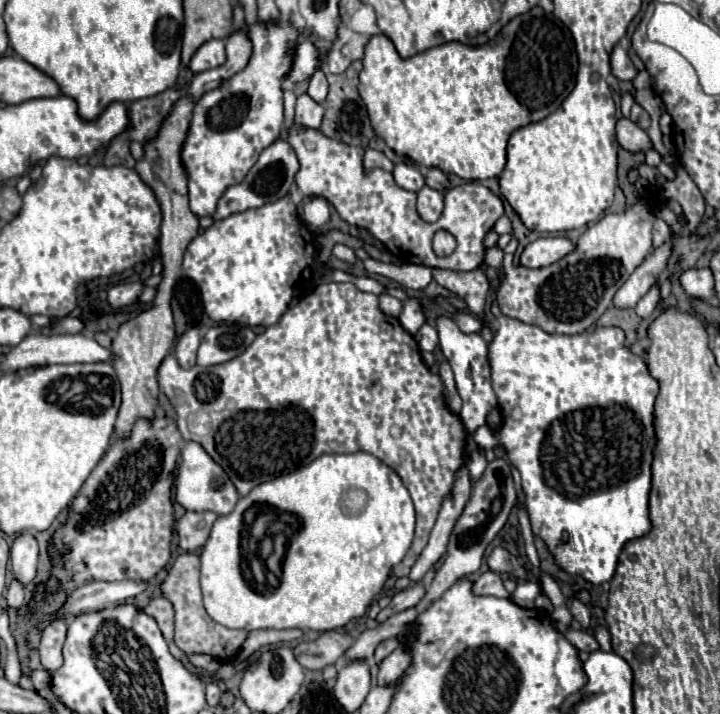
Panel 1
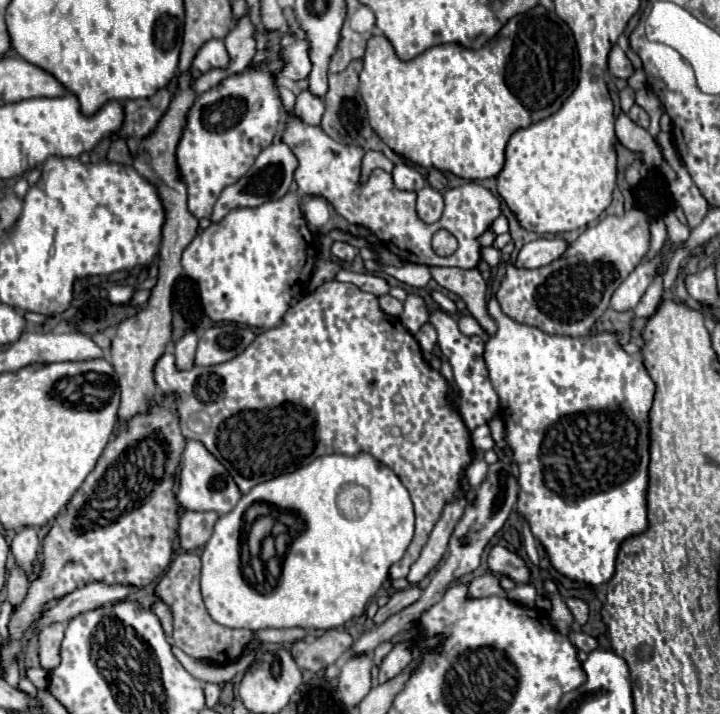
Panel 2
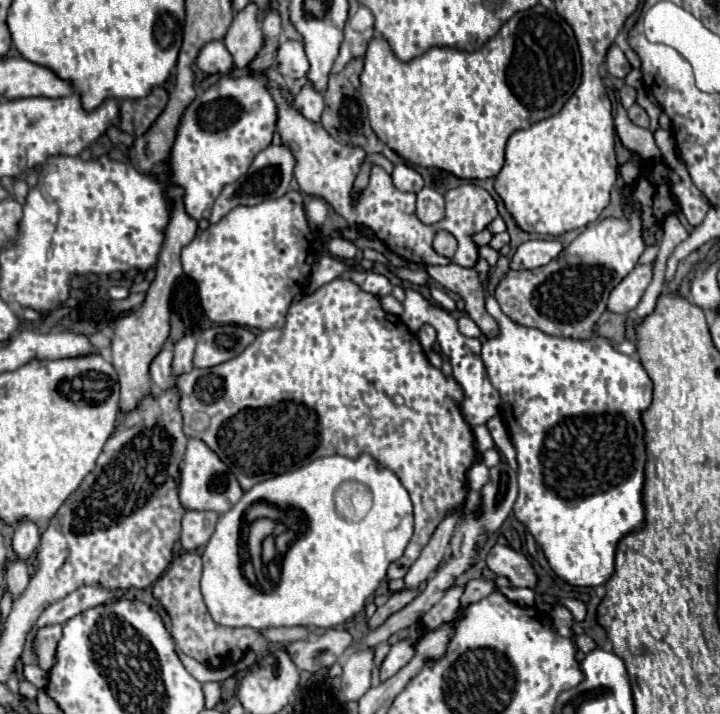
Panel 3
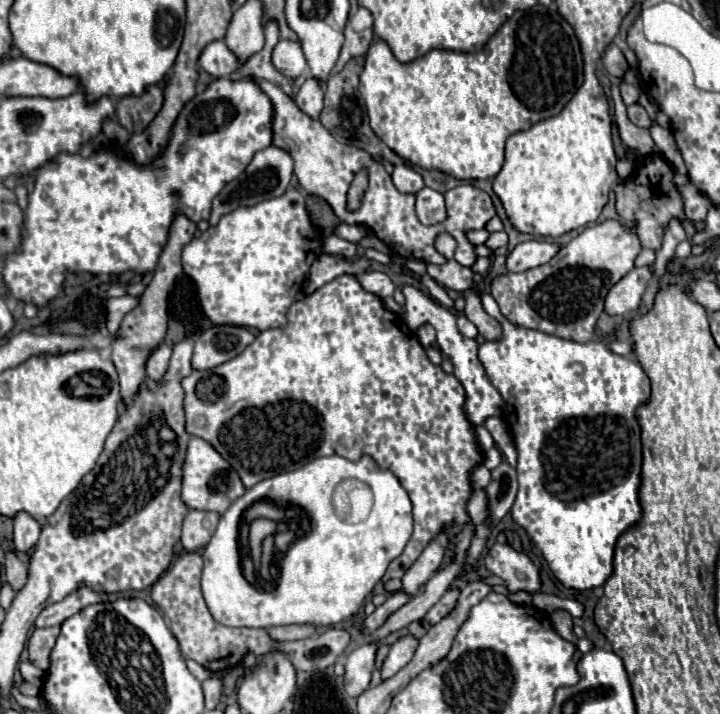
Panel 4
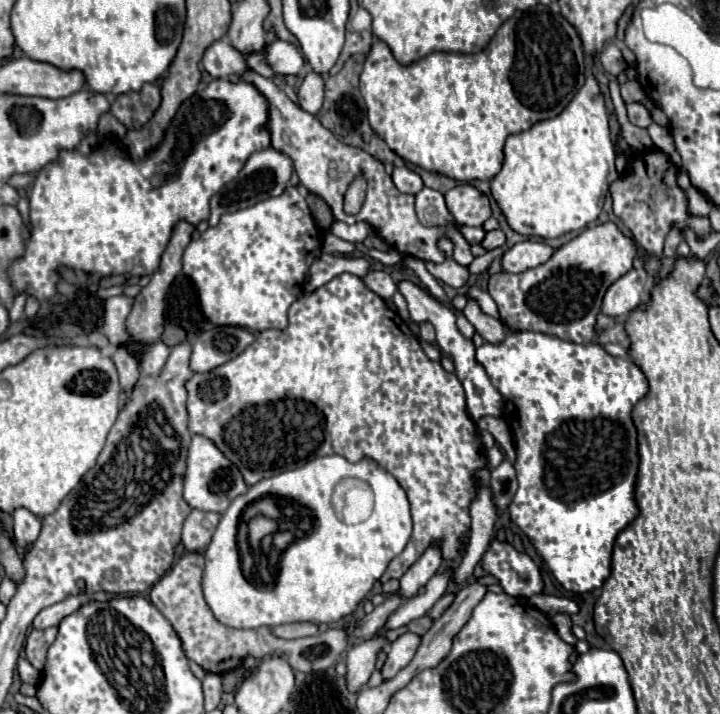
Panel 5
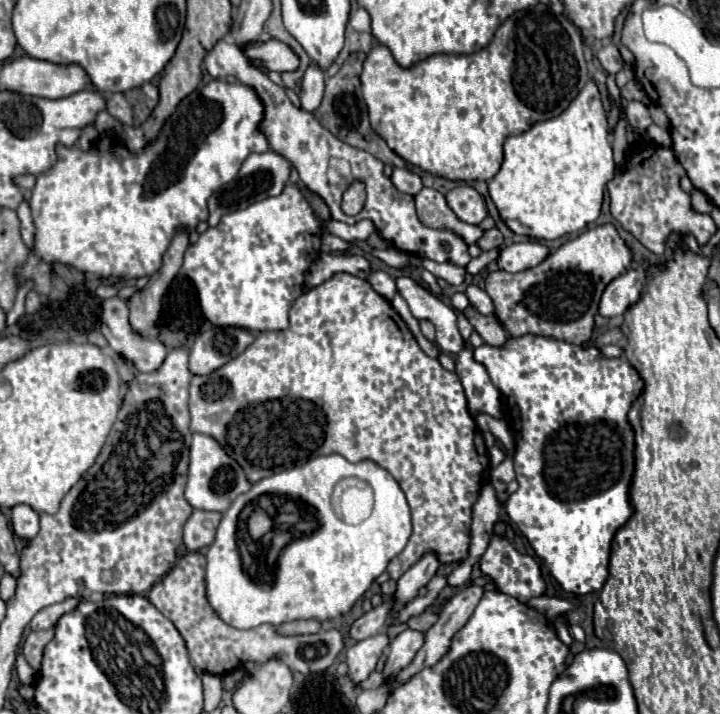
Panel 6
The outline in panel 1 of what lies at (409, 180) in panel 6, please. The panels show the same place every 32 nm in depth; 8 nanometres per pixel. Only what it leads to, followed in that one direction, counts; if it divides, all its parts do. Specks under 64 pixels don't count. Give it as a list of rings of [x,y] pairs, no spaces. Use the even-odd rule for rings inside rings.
[[[400,162],[394,166],[394,180],[400,188],[404,190],[412,190],[412,192],[418,192],[422,186],[424,186],[424,174],[422,170],[412,164],[412,162]]]

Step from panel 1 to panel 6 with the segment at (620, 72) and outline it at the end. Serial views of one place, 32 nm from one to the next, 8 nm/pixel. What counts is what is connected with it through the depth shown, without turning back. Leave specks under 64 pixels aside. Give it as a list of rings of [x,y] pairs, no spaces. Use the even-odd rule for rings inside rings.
[[[612,42],[604,44],[598,52],[600,52],[600,54],[598,54],[598,60],[600,60],[602,68],[604,68],[608,74],[618,74],[618,72],[624,68],[624,62],[622,62],[622,58],[620,58],[620,52],[618,52],[618,48],[616,48]]]

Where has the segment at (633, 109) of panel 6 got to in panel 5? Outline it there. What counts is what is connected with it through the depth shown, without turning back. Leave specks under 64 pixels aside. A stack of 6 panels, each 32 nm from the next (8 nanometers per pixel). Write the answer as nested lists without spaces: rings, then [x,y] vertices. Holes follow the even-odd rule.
[[[634,102],[634,104],[628,104],[628,120],[640,128],[648,128],[652,124],[652,116],[648,114],[648,110],[640,104],[640,102]]]

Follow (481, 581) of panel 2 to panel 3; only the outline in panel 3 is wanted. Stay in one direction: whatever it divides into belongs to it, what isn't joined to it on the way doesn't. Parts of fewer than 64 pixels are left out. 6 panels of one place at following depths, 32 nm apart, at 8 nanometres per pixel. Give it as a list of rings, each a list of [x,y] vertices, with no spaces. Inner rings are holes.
[[[492,578],[470,580],[466,584],[464,596],[462,596],[462,604],[470,604],[470,602],[476,602],[476,600],[482,600],[482,598],[494,594],[494,592],[498,592],[498,588],[496,588],[496,582]]]

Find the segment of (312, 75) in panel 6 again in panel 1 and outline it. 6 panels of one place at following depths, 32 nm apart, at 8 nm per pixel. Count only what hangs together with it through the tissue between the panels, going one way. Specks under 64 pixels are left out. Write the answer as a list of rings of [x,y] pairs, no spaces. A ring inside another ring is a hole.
[[[302,94],[302,96],[298,96],[298,102],[296,102],[294,126],[304,128],[304,130],[308,130],[308,128],[318,130],[322,124],[322,114],[324,114],[324,108],[320,104],[316,104],[308,94]]]

